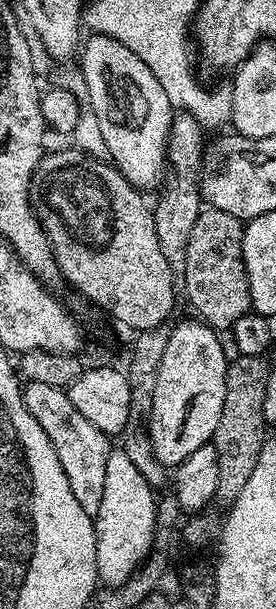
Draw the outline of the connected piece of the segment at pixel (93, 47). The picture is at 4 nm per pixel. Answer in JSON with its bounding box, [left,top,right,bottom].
[79,34,175,189]

